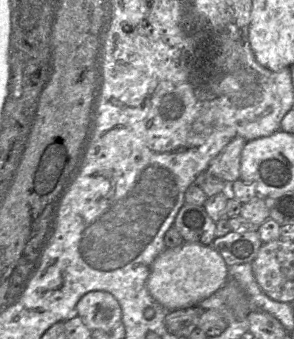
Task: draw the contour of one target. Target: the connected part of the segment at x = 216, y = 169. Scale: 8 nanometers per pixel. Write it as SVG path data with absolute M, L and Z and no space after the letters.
M243 137L233 138L209 163L206 172L225 182L240 178L242 150L246 144Z

